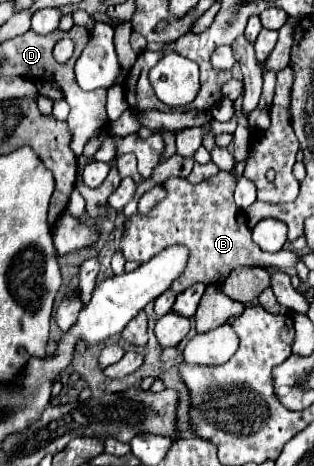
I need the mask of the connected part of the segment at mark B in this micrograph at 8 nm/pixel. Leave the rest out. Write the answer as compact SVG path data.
M220 171L212 179L202 181L202 185L192 185L182 177L170 177L164 183L164 187L168 191L166 199L162 199L148 215L142 215L138 210L134 215L130 215L120 239L120 249L126 261L146 263L154 253L162 251L168 245L178 243L188 247L190 259L186 271L170 287L174 295L182 293L194 283L204 283L204 285L222 283L232 269L244 265L276 267L276 269L286 269L296 265L298 255L294 251L280 249L278 253L264 253L252 241L250 229L246 225L246 219L242 219L242 215L238 227L236 205L232 197L236 187L236 177L232 173Z

